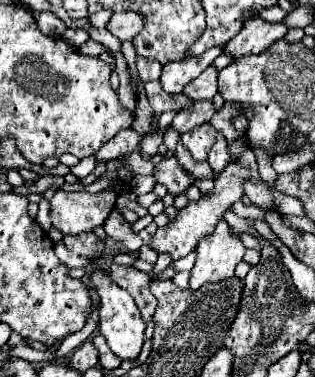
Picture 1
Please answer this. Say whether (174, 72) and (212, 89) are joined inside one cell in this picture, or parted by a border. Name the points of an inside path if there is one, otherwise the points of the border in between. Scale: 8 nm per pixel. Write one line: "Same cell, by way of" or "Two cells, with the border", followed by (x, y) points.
Two cells, with the border (183, 93), (190, 81), (199, 77), (200, 73), (203, 73), (210, 65), (213, 65)

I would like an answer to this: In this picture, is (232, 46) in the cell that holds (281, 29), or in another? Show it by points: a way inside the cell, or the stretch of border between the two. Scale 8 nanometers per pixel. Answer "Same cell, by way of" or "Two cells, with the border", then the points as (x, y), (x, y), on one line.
Same cell, by way of (268, 38)

